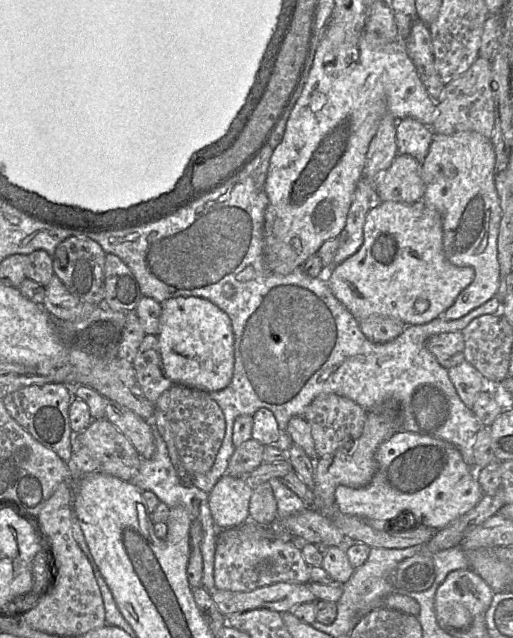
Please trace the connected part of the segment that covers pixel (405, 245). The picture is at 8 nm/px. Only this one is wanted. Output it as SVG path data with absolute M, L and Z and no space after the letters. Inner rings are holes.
M423 200L414 204L377 201L366 216L361 247L342 263L320 273L318 277L328 281L337 299L358 321L371 315L382 315L409 326L426 324L442 317L458 295L472 283L475 271L472 267L455 266L446 258L441 216L426 206Z

